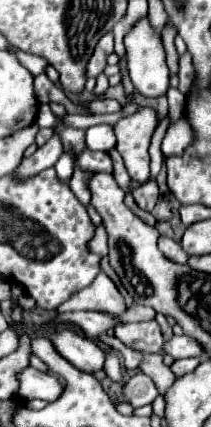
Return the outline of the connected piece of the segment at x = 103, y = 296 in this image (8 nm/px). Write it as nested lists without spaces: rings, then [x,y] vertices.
[[[100,272],[100,276],[96,276],[88,288],[76,292],[70,300],[56,308],[56,312],[74,310],[104,310],[110,314],[122,314],[126,310],[126,304],[114,282],[104,272]]]

